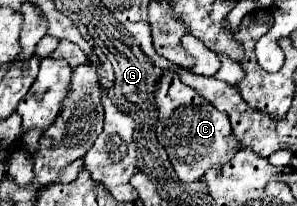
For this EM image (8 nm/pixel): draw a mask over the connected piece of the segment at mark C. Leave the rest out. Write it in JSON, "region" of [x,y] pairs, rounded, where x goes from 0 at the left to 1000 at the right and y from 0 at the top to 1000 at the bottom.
{"region":[[[589,350],[549,359],[522,485],[535,524],[535,583],[522,612],[529,680],[562,728],[582,825],[596,835],[596,864],[609,883],[670,874],[690,825],[717,816],[724,796],[764,796],[811,728],[805,689],[785,660],[764,553],[717,524],[650,427],[623,417]]]}

